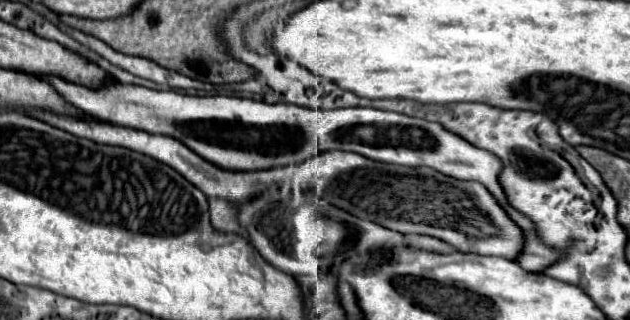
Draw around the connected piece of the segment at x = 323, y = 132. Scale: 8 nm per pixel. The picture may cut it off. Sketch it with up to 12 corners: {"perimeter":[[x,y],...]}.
{"perimeter":[[37,75],[101,121],[167,135],[231,171],[327,149],[483,183],[557,261],[509,207],[501,161],[439,123]]}

